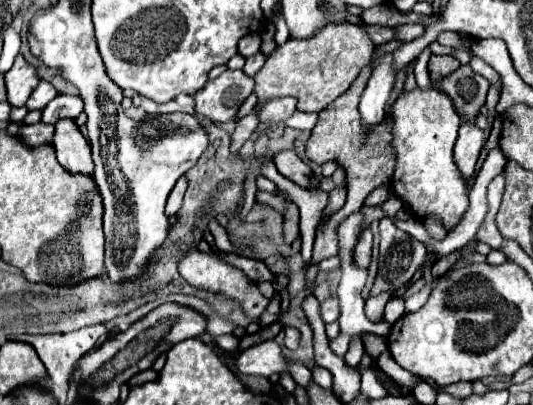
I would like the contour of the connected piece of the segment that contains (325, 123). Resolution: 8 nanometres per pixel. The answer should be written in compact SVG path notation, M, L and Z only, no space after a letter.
M366 66L366 70L362 70L362 74L354 80L354 86L350 86L350 90L346 90L346 94L342 94L342 98L336 98L330 106L326 106L326 110L320 112L318 124L312 128L312 136L306 142L306 156L310 160L314 160L318 164L324 164L328 160L336 160L340 166L344 166L346 188L348 188L348 200L342 206L342 210L333 214L326 224L316 228L316 242L314 242L314 252L312 252L314 264L319 264L330 256L336 256L336 252L338 252L338 246L336 246L338 222L342 222L342 218L346 218L348 214L358 210L358 206L364 204L364 198L374 188L386 184L394 172L394 150L390 146L392 120L384 120L378 126L378 132L374 132L366 138L362 136L362 120L358 114L358 102L360 102L362 90L366 86L366 78L370 78L370 66Z

